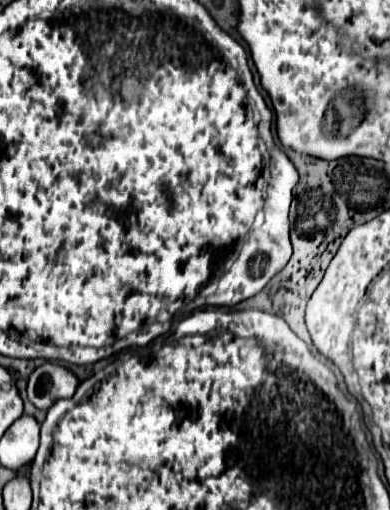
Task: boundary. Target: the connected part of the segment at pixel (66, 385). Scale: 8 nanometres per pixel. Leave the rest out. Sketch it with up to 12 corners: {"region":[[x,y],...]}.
{"region":[[45,362],[27,384],[39,410],[71,398],[77,378],[63,366]]}

